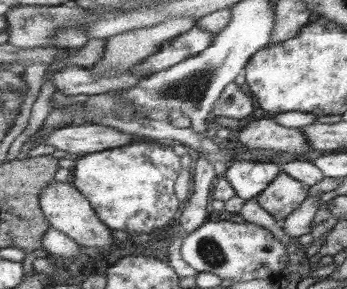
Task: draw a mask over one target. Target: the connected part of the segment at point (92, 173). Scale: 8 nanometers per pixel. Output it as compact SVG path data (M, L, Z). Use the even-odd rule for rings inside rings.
M140 139L123 148L94 152L78 158L70 171L70 180L89 200L102 221L113 230L124 230L129 233L151 234L171 220L179 220L183 208L175 194L175 180L181 174L181 156L175 154L172 143Z

